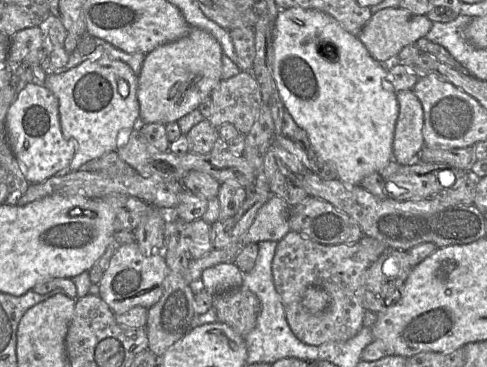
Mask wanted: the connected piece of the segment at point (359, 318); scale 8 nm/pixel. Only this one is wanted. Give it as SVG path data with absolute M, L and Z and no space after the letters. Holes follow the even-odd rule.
M289 231L278 241L272 261L273 282L294 335L308 345L345 342L353 338L363 326L363 276L370 265L358 242L323 245L295 231ZM310 286L319 287L329 294L330 305L323 312L312 314L302 305L303 293Z

